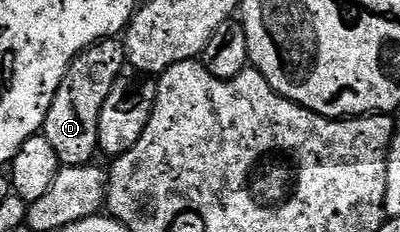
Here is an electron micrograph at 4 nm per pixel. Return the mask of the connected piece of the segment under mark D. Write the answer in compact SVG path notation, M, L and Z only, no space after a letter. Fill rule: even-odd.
M118 37L98 40L91 47L81 51L70 63L41 130L48 145L56 149L56 157L62 167L87 166L93 160L90 158L99 154L100 109L104 109L104 101L108 101L108 93L112 93L114 84L123 78L122 67L126 66L126 44Z

